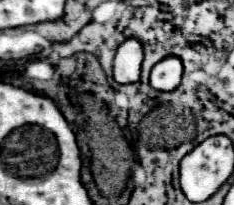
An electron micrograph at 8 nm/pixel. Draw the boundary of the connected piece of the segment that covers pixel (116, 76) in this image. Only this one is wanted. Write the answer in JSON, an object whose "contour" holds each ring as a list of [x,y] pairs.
{"contour":[[[135,38],[125,40],[115,54],[113,62],[113,80],[117,84],[133,84],[139,82],[143,62],[143,48]]]}

